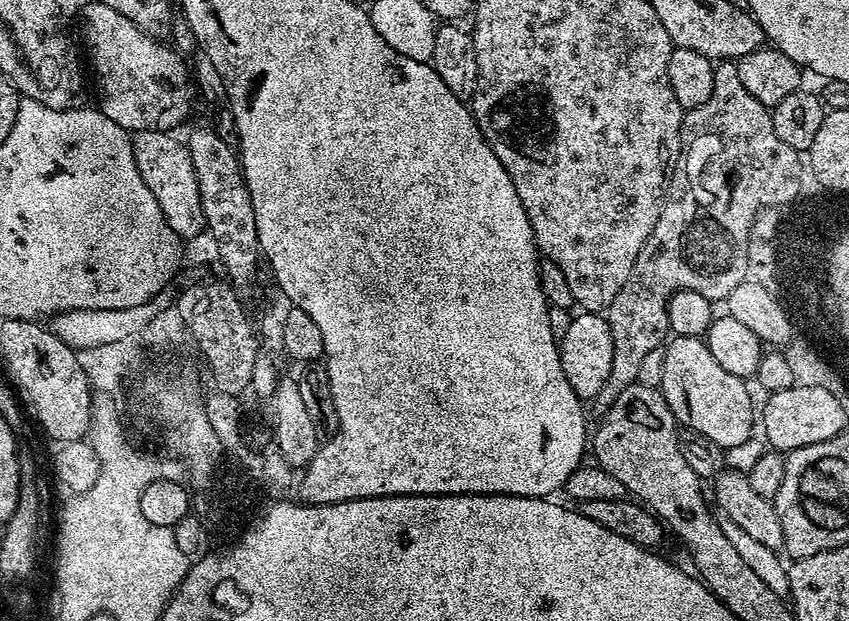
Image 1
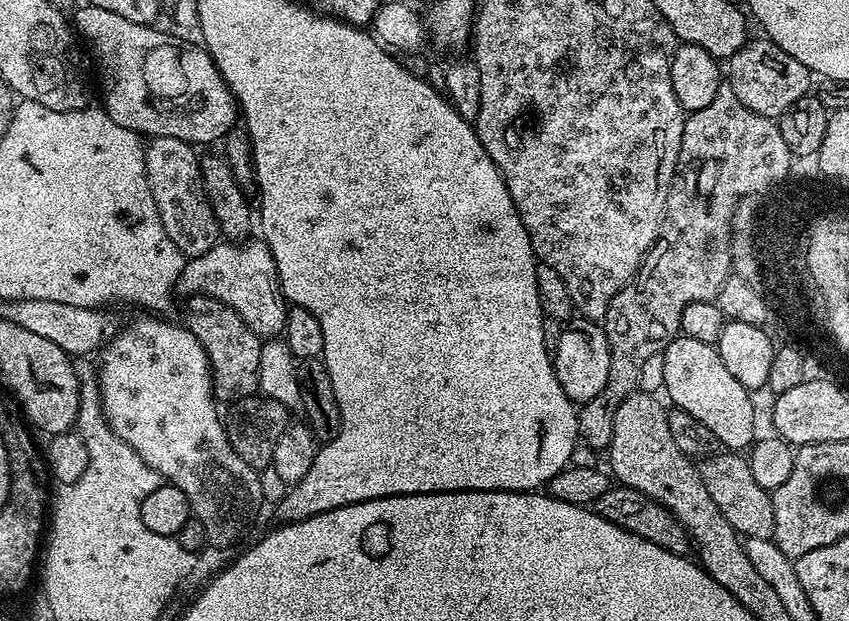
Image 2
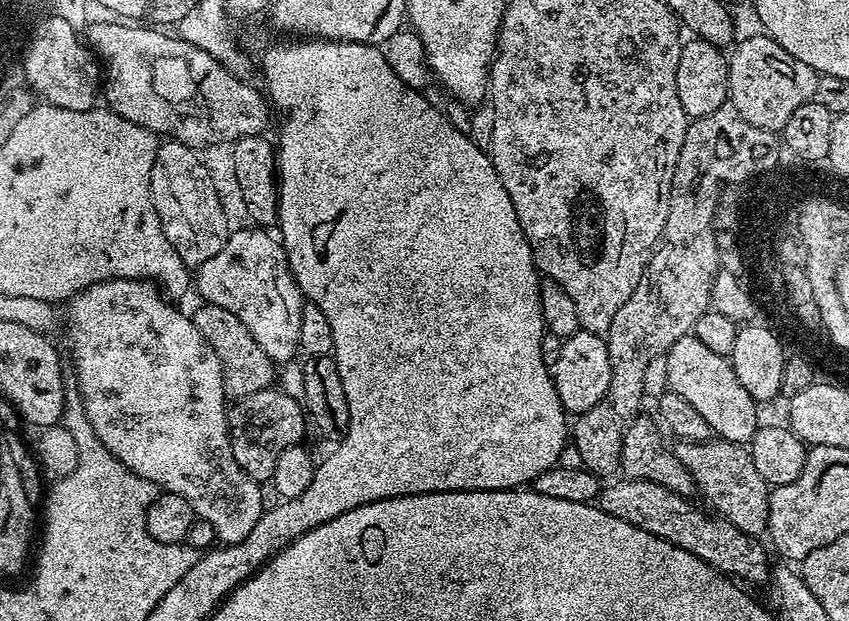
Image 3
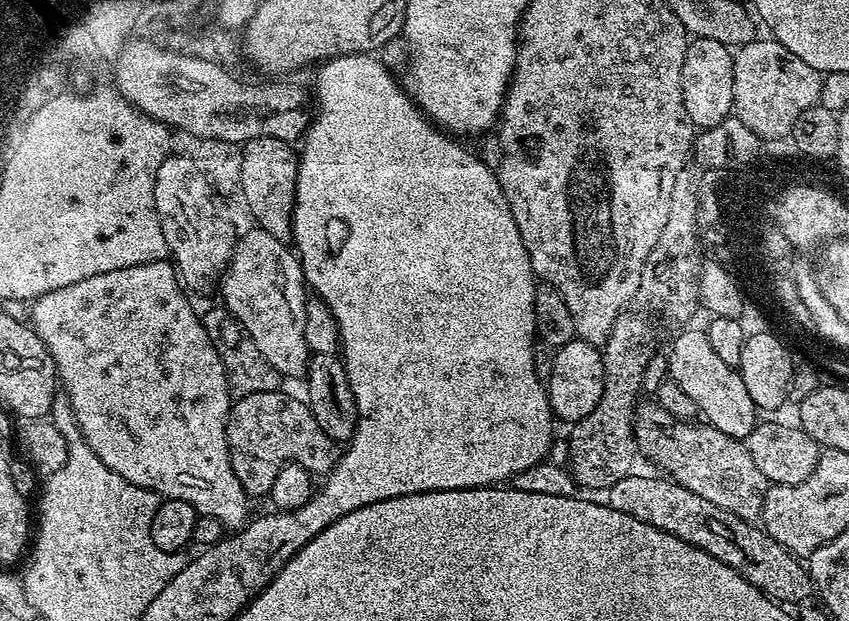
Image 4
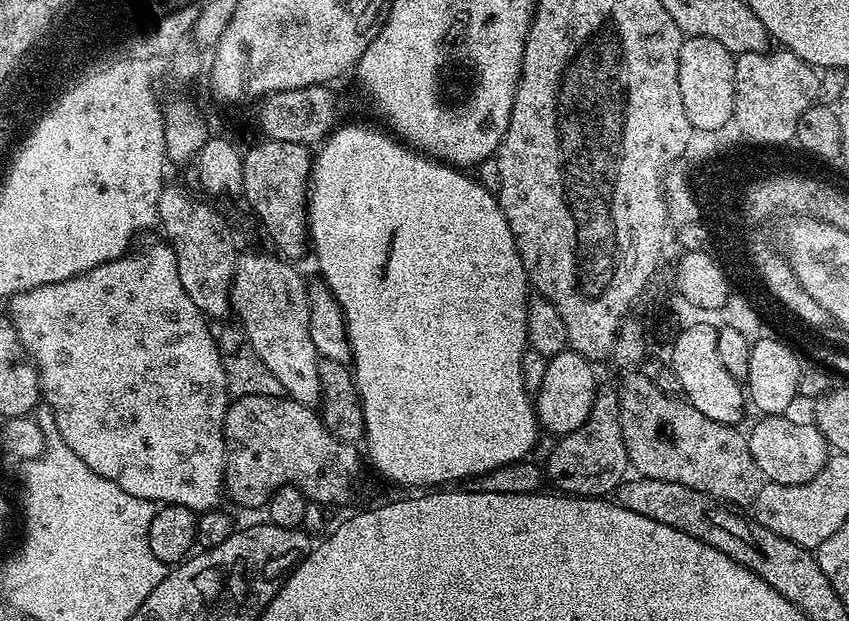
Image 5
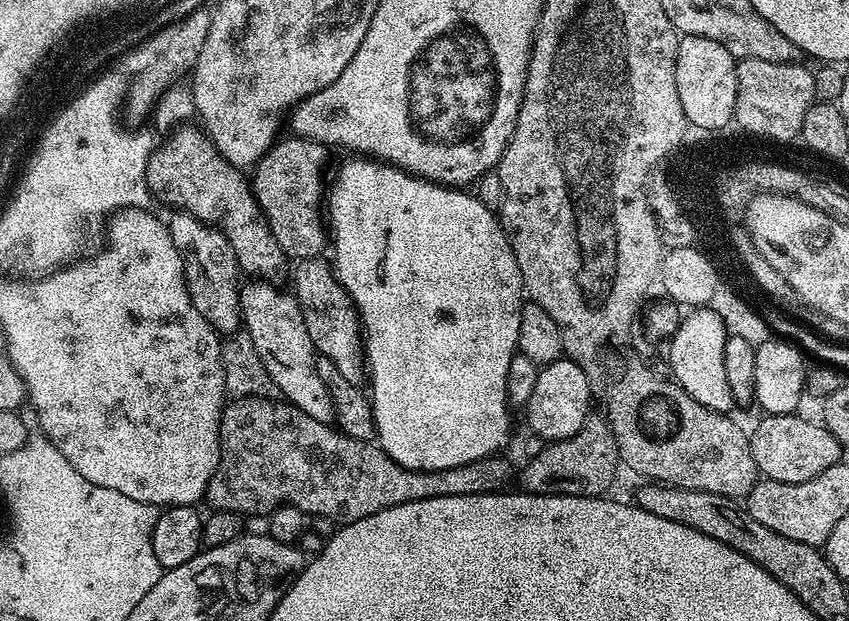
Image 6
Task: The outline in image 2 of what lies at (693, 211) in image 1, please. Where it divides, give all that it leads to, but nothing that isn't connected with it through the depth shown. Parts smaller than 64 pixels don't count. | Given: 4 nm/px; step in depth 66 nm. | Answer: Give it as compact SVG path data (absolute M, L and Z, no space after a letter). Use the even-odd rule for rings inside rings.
M727 86L721 87L710 106L691 113L684 122L688 128L684 138L683 171L680 171L672 190L664 238L644 256L632 283L612 299L602 321L610 346L610 378L606 378L606 386L602 386L600 393L578 412L583 443L592 448L607 449L614 434L614 418L620 403L640 387L638 377L642 375L642 366L653 354L663 353L668 343L681 335L682 310L694 302L706 302L712 293L717 292L728 268L728 217L735 197L741 192L766 188L773 181L780 180L794 158L782 138L779 123L773 117L754 114L754 110L742 106Z

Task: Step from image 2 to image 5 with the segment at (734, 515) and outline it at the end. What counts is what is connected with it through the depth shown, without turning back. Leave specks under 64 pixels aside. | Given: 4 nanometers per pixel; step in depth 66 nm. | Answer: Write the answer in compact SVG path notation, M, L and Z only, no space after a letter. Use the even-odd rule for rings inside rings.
M643 374L630 377L624 385L619 385L618 391L620 425L622 438L626 442L628 462L633 469L640 471L637 473L641 477L662 482L678 482L682 486L690 486L690 490L698 490L729 506L748 506L756 499L758 490L766 481L762 470L758 470L758 462L754 462L750 454L748 437L743 431L739 432L739 427L714 422L714 418L706 418L706 414L688 403L687 399L663 393L652 378Z

